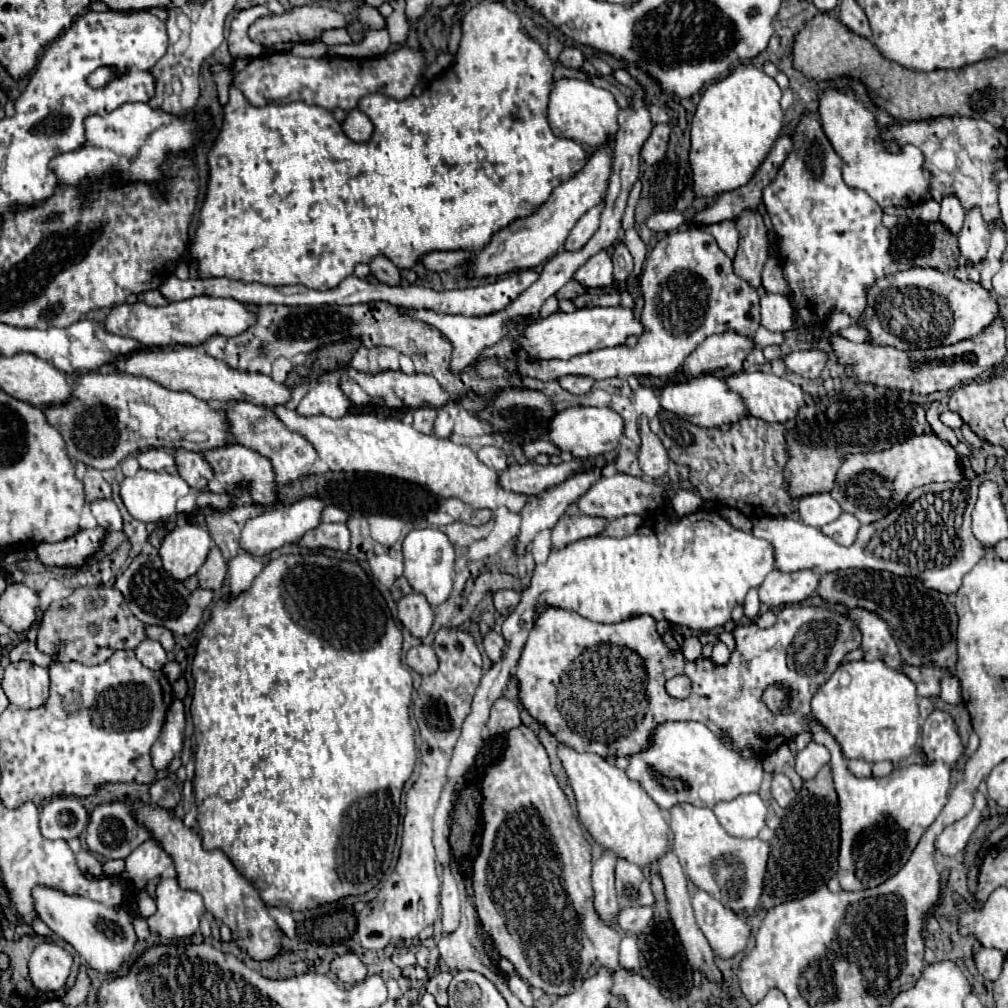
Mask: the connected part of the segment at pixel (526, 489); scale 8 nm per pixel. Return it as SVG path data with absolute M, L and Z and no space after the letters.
M589 460L561 462L559 466L553 466L553 464L541 466L537 462L511 464L503 472L499 472L499 484L503 490L509 490L509 492L539 496L545 488L561 484L575 470L579 470L581 466L587 466L587 464L589 464Z

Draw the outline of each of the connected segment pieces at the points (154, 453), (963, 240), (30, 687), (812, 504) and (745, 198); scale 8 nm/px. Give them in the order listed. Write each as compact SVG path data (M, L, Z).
M149 448L145 452L137 454L137 462L145 470L155 470L155 472L167 472L167 474L177 474L175 460L171 454L167 454L163 448Z
M973 206L965 214L963 228L959 232L959 250L969 262L981 262L987 254L989 248L989 236L991 236L991 226L983 220L981 208Z
M25 660L11 662L5 668L1 686L11 704L19 708L37 708L49 696L49 674L47 668L33 666Z
M821 492L821 494L801 496L797 500L797 512L805 524L821 528L823 524L829 524L839 518L841 506L837 504L837 500L831 498L829 492Z
M789 136L777 138L773 150L765 158L765 162L759 166L755 176L745 186L719 194L715 204L711 204L709 208L697 212L689 220L689 226L711 226L711 224L717 224L717 222L737 218L747 208L755 210L759 206L759 202L761 202L763 188L775 178L779 166L787 158L789 150L791 150L791 138Z

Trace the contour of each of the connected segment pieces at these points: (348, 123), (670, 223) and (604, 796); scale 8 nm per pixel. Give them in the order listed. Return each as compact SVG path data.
M351 110L341 126L343 126L343 132L353 142L367 142L371 138L371 132L373 132L371 120L361 110Z
M657 212L653 216L649 216L645 220L645 226L655 230L655 232L661 232L661 230L677 230L681 226L687 224L687 218L677 214L677 212Z
M563 742L559 744L557 756L563 762L569 784L575 792L579 822L595 838L595 842L613 850L619 858L639 866L647 866L665 854L669 846L669 824L653 798L641 790L639 782L633 782L613 760L589 752L579 754Z

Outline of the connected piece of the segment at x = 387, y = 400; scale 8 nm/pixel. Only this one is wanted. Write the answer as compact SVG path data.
M343 368L339 372L339 386L343 394L357 406L363 404L385 404L389 408L421 408L421 406L431 406L431 408L441 408L447 404L451 398L449 394L437 384L437 380L429 374L403 374L399 370L381 370L377 374L371 372L359 372L355 368Z

